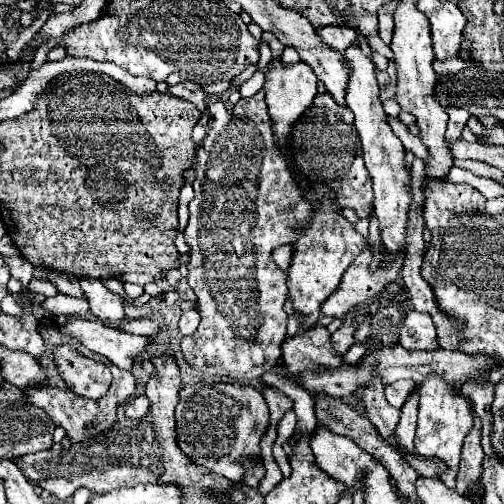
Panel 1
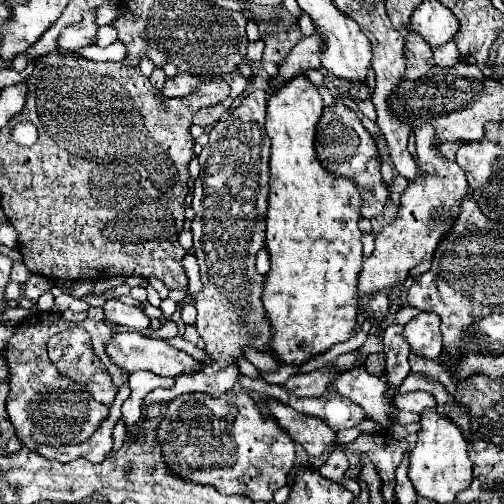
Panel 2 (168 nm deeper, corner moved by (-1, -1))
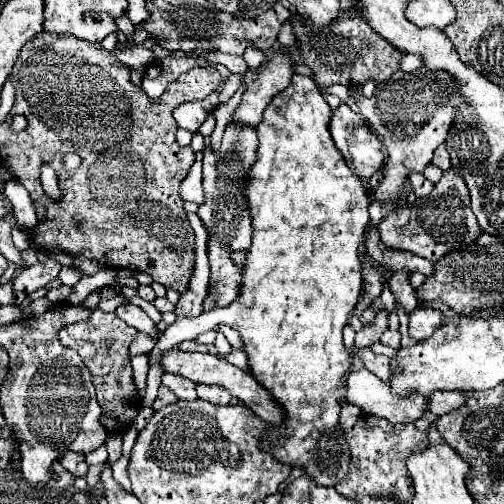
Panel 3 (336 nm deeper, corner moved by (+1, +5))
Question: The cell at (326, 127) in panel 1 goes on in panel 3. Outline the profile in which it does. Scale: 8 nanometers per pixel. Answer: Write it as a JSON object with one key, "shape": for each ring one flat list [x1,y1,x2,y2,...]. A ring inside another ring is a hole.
{"shape":[[341,104,337,110,333,110,329,132,351,172,361,178,361,184,369,192,369,178,385,160,379,138,347,104]]}

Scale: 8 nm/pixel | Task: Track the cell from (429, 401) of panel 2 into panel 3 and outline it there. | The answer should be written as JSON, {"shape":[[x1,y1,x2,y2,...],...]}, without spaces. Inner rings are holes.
{"shape":[[437,390,429,396,429,410,435,414,435,416,443,416,447,414,449,410,461,406,465,402,465,392,443,392,443,390]]}

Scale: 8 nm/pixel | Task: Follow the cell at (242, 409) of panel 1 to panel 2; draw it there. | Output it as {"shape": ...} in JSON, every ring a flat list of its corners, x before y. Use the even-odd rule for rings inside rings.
{"shape":[[199,392,181,394,167,404,165,416,155,432,161,444,163,464,175,476,195,484,209,484,221,494,243,494,253,502,271,502,273,492,287,484,289,472,295,466,295,442,247,392,229,392,223,398,213,398]]}

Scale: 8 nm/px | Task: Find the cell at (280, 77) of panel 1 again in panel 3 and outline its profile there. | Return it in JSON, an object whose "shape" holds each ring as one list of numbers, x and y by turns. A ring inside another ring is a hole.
{"shape":[[295,74,291,84,279,92,263,112,263,120,257,126,259,154,253,164,247,198,253,218,253,244,247,252,247,264,243,266,243,290,237,302,229,308,211,310,197,318,177,318,157,340,149,352,149,378,143,406,151,406,161,386,161,354,179,346,183,340,195,340,197,336,214,330,220,324,231,326,243,338,249,358,251,374,263,384,287,412,283,426,269,426,263,448,277,456,277,460,291,466,305,466,309,478,319,486,335,486,349,468,349,446,339,424,339,402,345,398,343,376,349,372,351,360,343,346,343,328,355,304,359,302,363,276,357,248,363,242,365,228,369,224,369,196,359,178,345,166,339,150,329,136,331,108,323,98,313,78]]}

